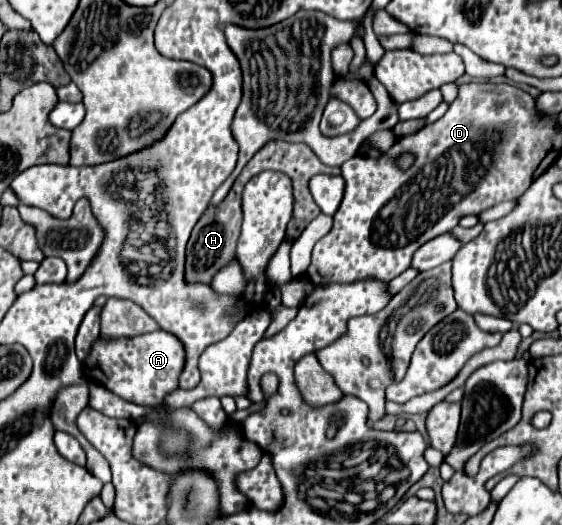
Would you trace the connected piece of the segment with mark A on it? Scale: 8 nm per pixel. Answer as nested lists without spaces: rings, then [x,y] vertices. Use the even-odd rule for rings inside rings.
[[[156,330],[156,332],[132,336],[132,338],[98,338],[92,344],[92,350],[88,352],[88,358],[82,360],[82,372],[86,380],[104,386],[106,390],[114,392],[116,396],[128,402],[134,402],[140,406],[156,406],[156,408],[162,404],[168,392],[178,388],[178,376],[182,368],[184,368],[184,346],[178,338],[174,338],[164,330]]]

